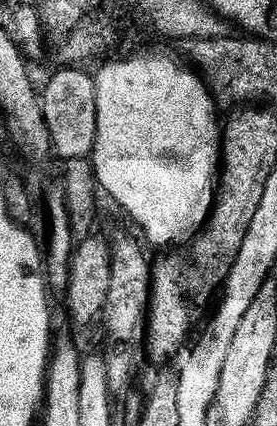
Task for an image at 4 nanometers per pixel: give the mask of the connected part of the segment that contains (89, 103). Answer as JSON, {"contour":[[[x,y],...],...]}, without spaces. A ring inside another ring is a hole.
{"contour":[[[62,67],[48,81],[46,89],[43,88],[43,113],[46,126],[49,129],[51,146],[55,156],[61,160],[70,158],[87,158],[94,150],[96,131],[98,130],[98,108],[96,107],[95,83],[91,74],[86,74],[78,67]]]}

